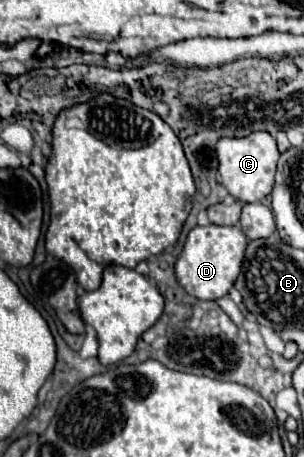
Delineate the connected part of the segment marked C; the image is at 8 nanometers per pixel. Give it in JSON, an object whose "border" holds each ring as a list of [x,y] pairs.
{"border":[[[254,131],[252,135],[240,139],[232,139],[232,137],[218,139],[216,159],[218,159],[218,173],[222,177],[222,185],[232,197],[240,199],[242,203],[254,203],[270,195],[274,185],[276,163],[278,163],[278,147],[270,133]]]}

